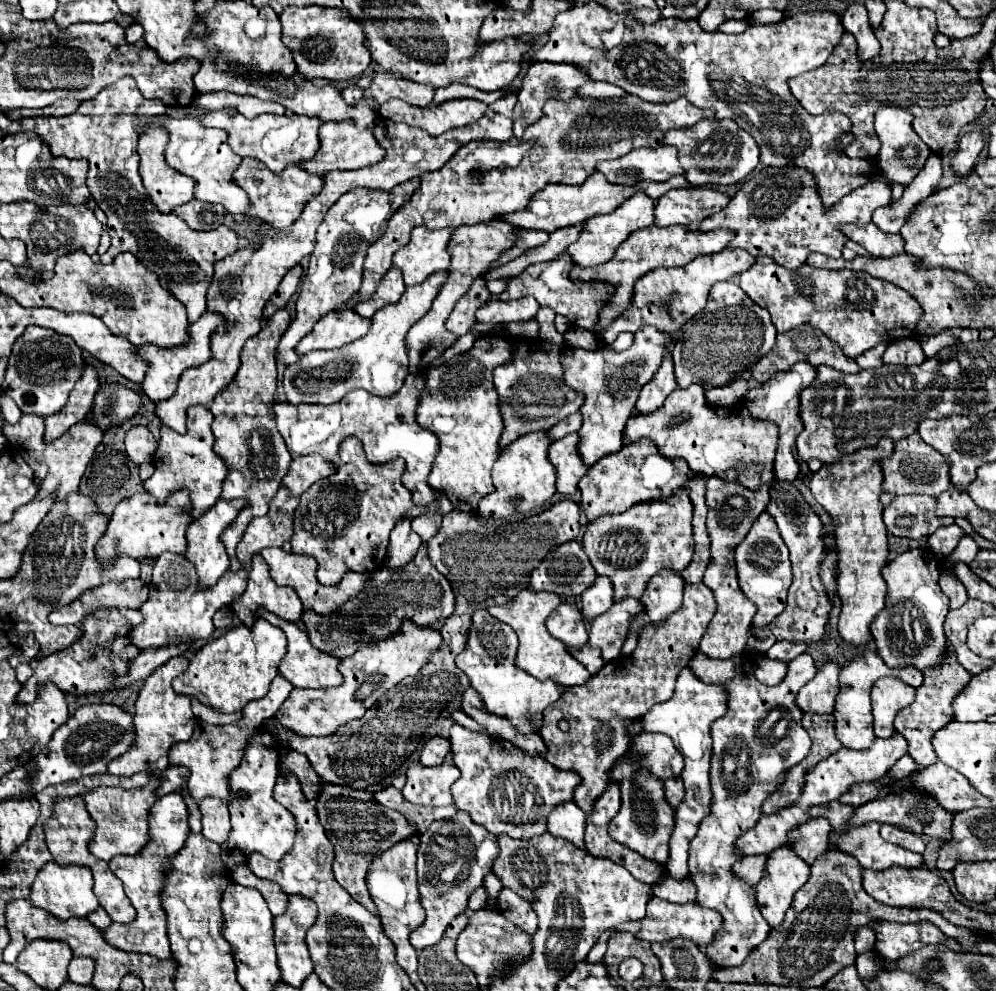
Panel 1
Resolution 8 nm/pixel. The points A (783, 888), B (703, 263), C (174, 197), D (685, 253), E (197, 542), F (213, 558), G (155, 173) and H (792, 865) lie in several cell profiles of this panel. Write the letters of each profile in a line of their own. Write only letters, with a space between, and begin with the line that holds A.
A H
B
C G
D
E F

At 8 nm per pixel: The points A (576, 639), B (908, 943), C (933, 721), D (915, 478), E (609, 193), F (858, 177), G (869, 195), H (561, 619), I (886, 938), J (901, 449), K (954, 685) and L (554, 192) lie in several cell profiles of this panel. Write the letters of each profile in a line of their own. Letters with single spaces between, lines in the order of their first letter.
A H
B I
C K
D J
E L
F
G

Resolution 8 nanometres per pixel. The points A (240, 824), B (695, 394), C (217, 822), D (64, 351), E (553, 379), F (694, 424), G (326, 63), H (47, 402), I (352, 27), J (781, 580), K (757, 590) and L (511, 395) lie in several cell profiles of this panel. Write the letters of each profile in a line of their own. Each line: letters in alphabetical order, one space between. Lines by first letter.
A
B F
C
D H
E L
G I
J K

